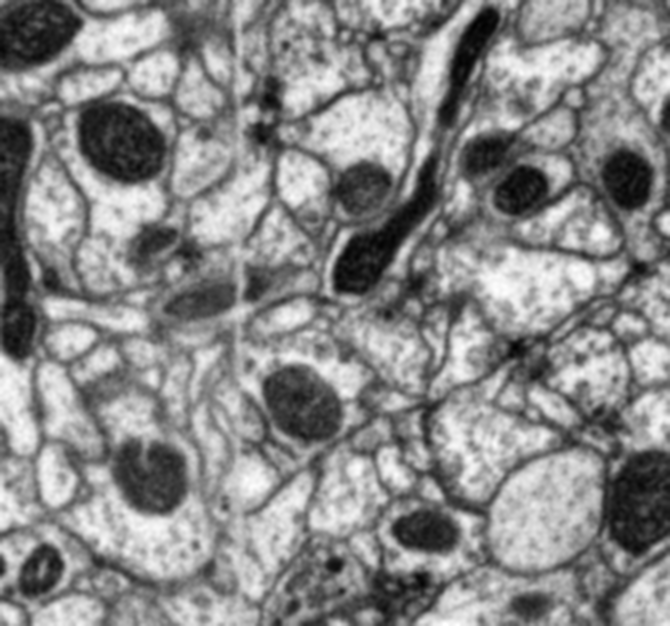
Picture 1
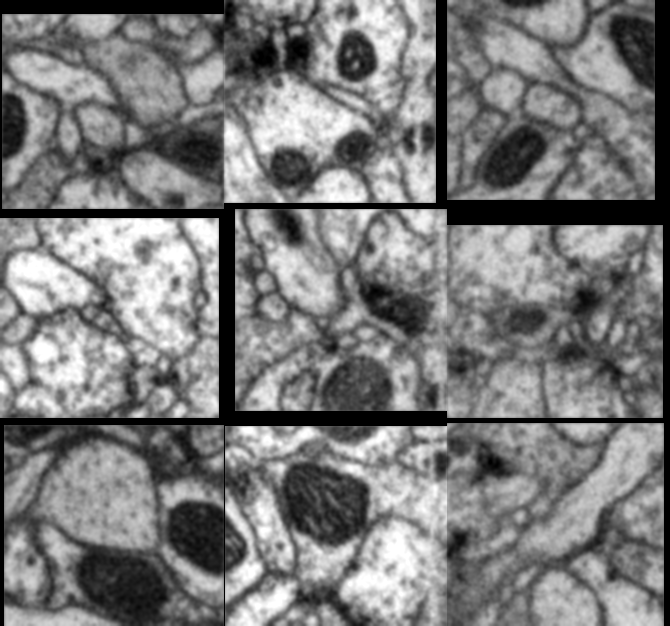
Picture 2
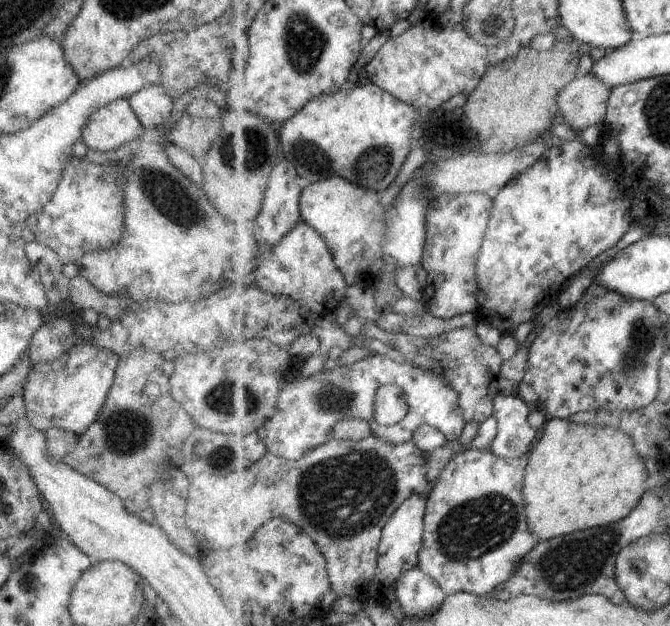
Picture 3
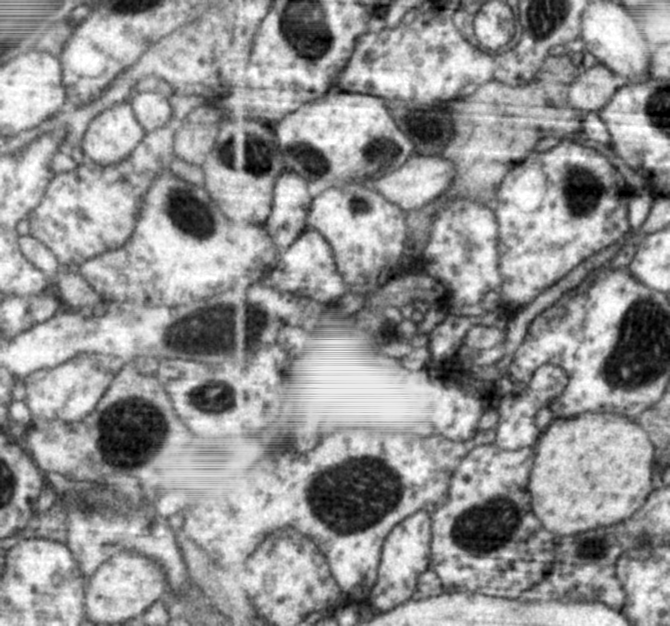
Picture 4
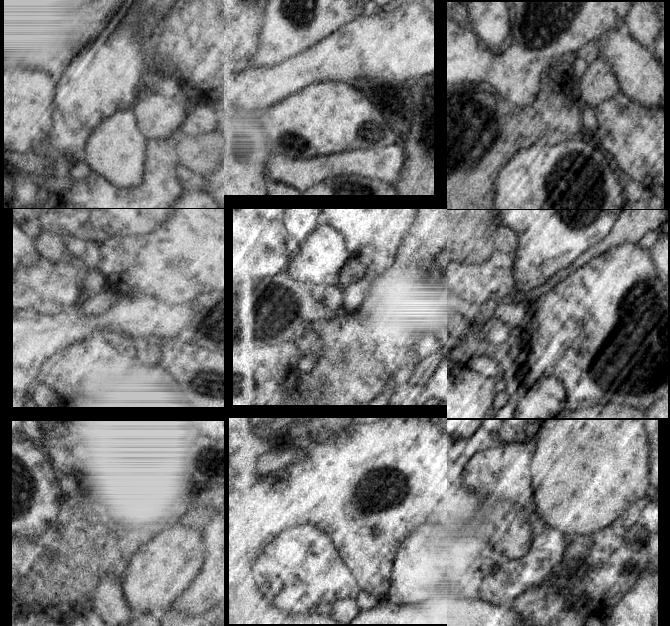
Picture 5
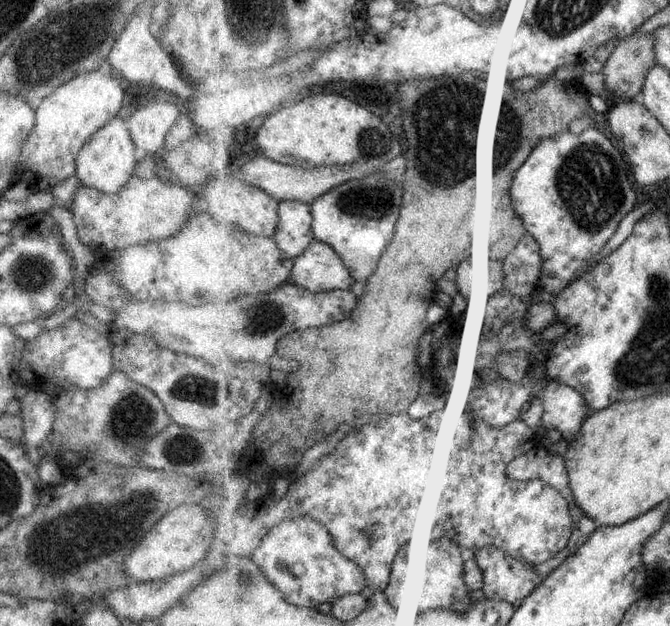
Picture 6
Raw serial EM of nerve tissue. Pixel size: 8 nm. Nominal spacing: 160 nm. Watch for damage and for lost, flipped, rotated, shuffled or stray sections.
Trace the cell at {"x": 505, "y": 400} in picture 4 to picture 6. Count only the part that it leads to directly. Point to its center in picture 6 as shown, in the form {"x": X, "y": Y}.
{"x": 565, "y": 410}

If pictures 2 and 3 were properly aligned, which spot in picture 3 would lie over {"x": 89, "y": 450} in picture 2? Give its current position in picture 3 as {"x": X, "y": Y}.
{"x": 584, "y": 443}

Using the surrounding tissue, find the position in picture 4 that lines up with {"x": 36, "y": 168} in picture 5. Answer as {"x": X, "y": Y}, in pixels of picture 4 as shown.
{"x": 32, "y": 170}

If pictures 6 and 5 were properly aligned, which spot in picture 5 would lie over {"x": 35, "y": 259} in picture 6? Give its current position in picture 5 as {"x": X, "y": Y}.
{"x": 66, "y": 253}

